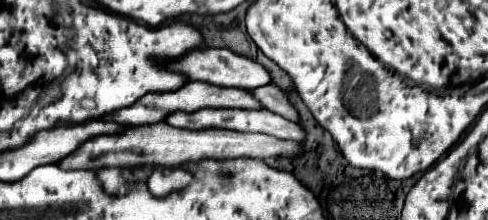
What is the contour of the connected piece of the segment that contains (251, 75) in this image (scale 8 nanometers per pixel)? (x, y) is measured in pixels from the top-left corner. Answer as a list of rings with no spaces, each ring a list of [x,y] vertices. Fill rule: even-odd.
[[[202,48],[202,50],[194,50],[194,52],[188,52],[186,56],[180,58],[180,62],[172,62],[174,64],[174,70],[178,72],[184,72],[190,80],[200,80],[200,82],[208,82],[208,84],[214,84],[214,86],[234,86],[234,88],[242,88],[242,90],[256,90],[260,86],[266,86],[270,84],[270,74],[268,70],[246,58],[246,56],[240,56],[240,54],[234,54],[226,48]]]

